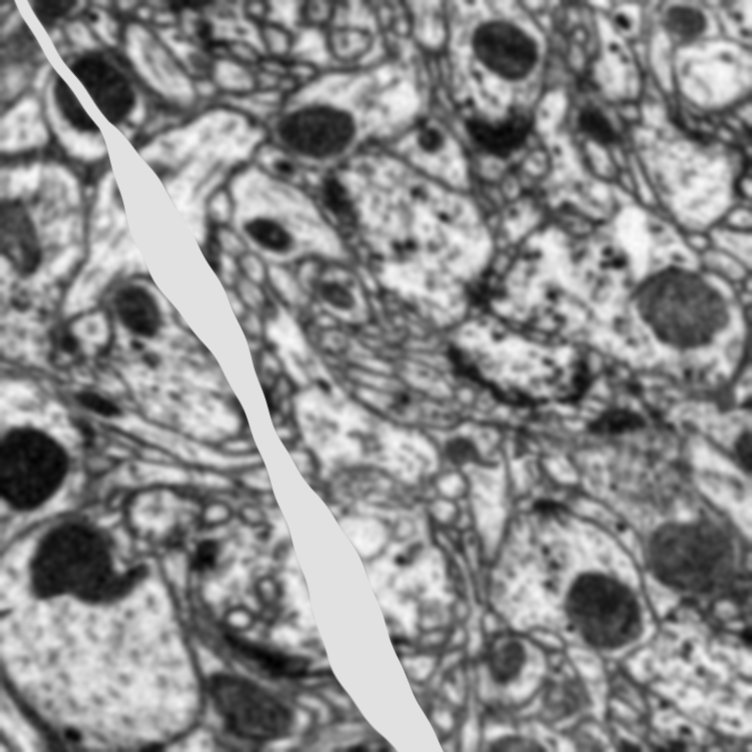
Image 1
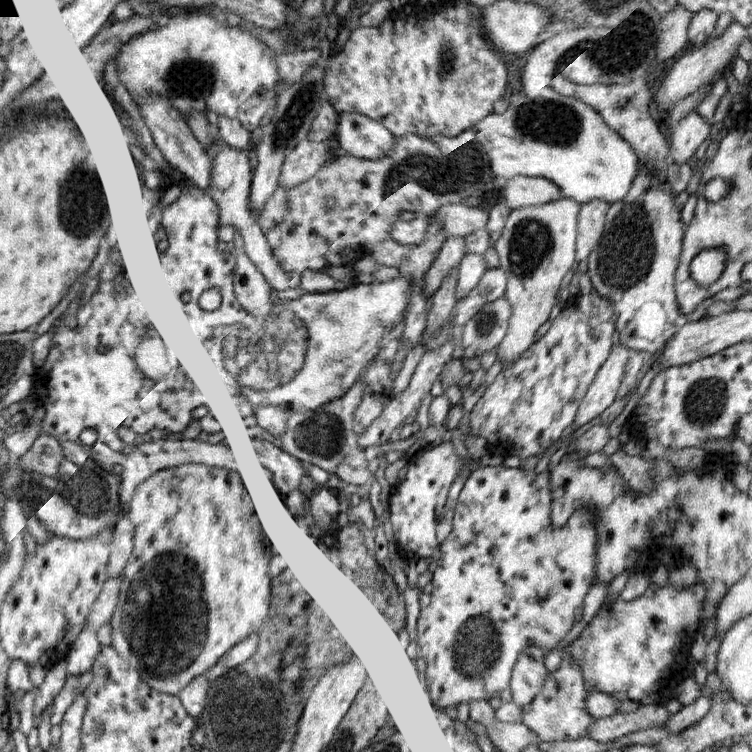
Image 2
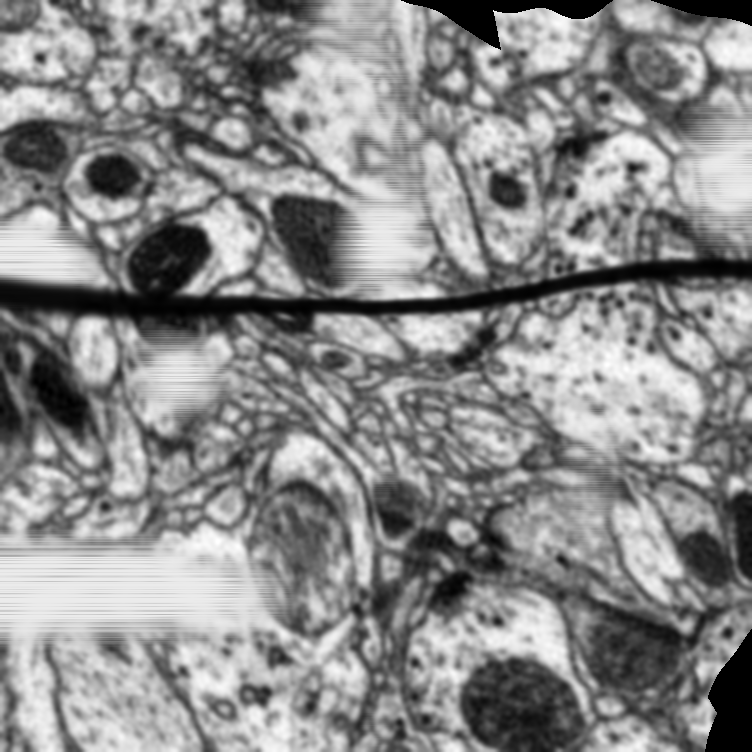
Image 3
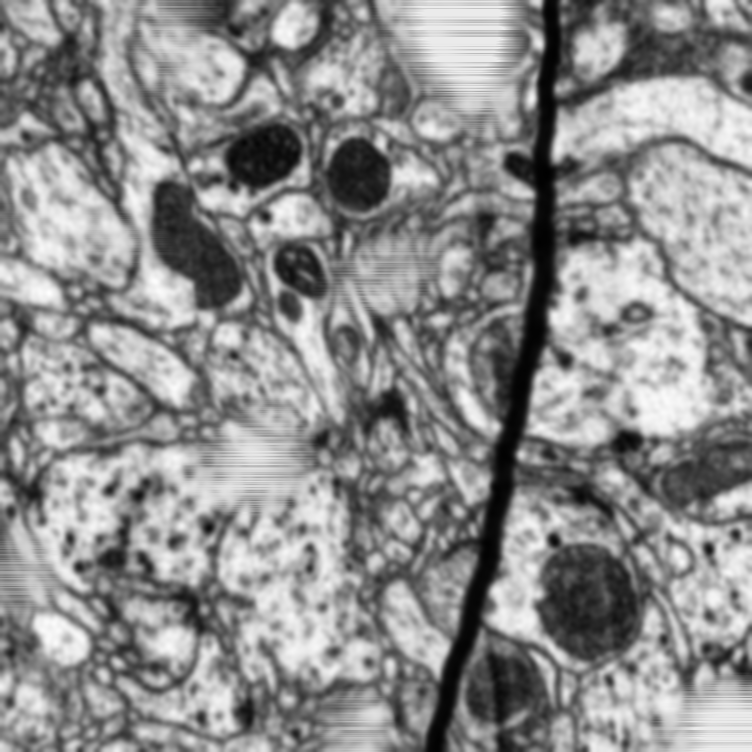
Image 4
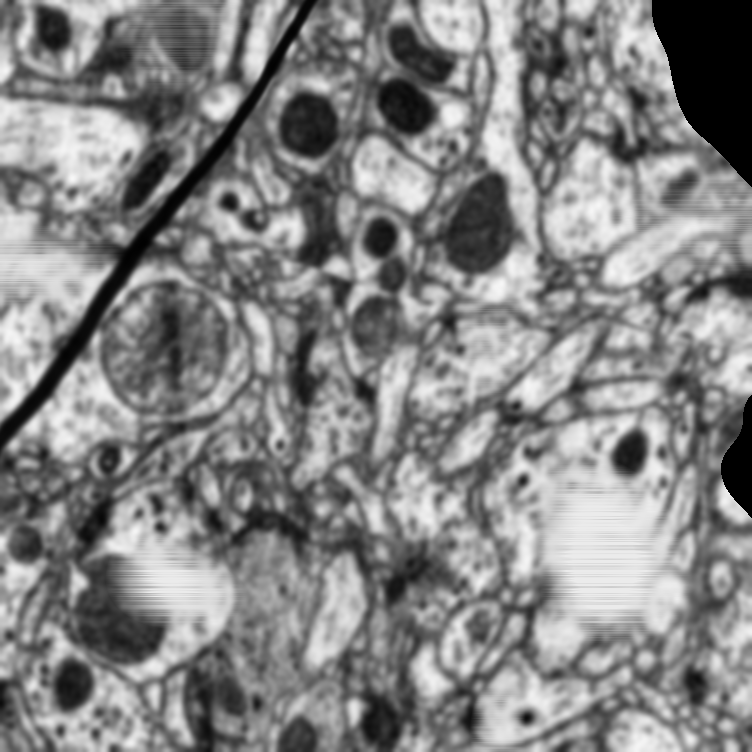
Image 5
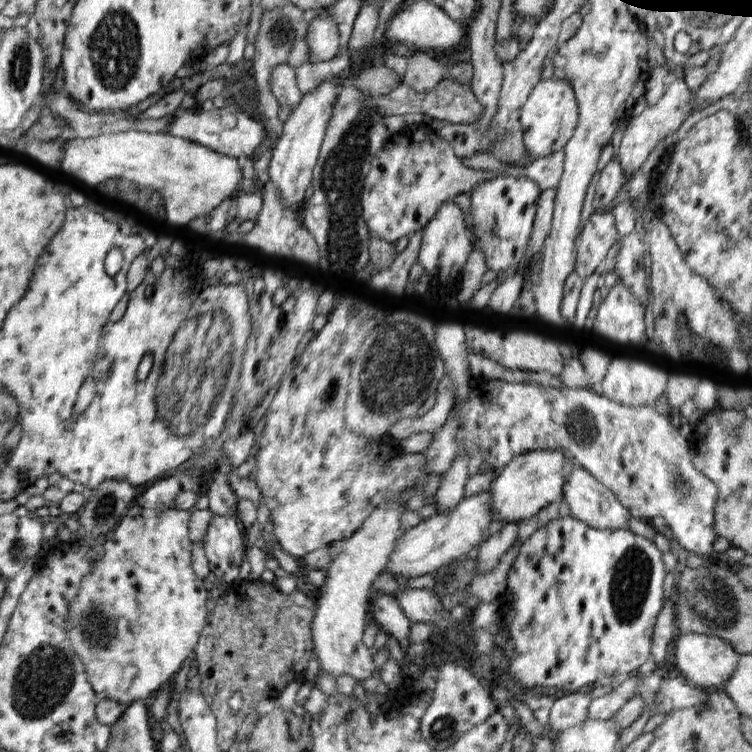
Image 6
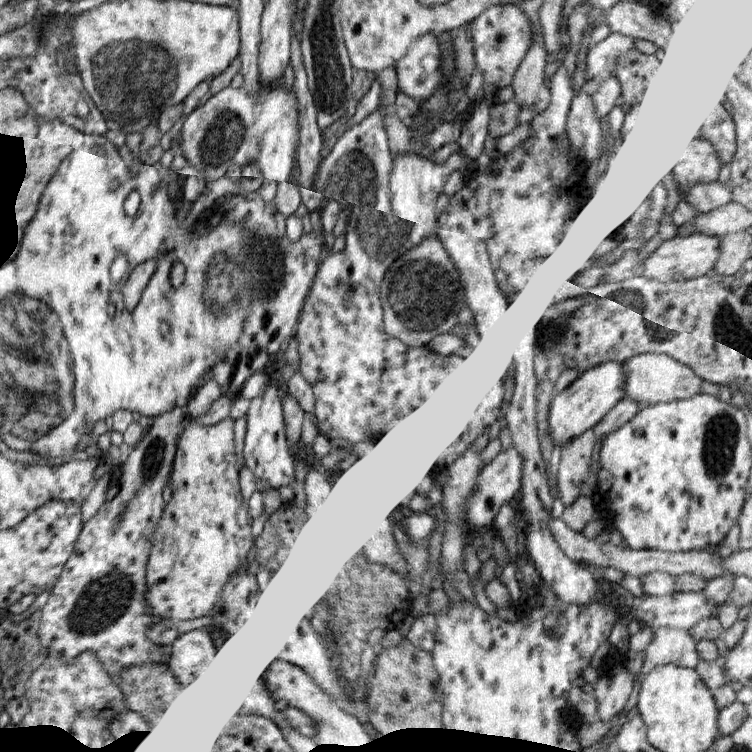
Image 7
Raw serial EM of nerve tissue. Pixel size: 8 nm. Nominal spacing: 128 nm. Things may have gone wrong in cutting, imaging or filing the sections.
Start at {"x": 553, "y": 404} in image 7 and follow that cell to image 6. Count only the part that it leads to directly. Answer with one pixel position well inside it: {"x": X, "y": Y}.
{"x": 526, "y": 485}

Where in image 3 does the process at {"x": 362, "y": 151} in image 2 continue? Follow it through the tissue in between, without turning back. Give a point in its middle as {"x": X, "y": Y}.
{"x": 94, "y": 350}

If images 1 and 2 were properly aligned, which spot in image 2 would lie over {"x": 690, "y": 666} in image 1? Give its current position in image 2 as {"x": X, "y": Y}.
{"x": 141, "y": 729}

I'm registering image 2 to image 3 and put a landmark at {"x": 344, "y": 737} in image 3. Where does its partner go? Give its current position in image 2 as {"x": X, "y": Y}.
{"x": 86, "y": 446}

